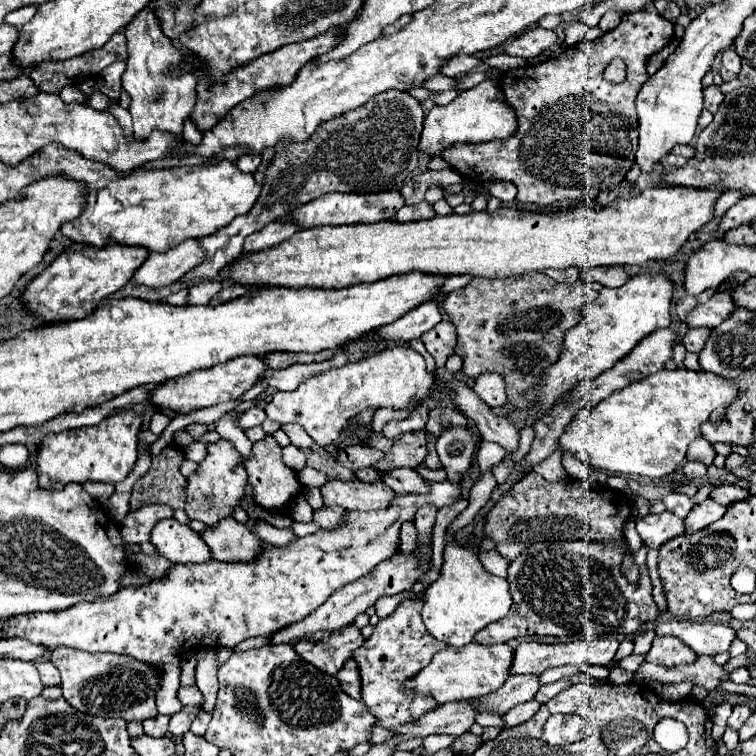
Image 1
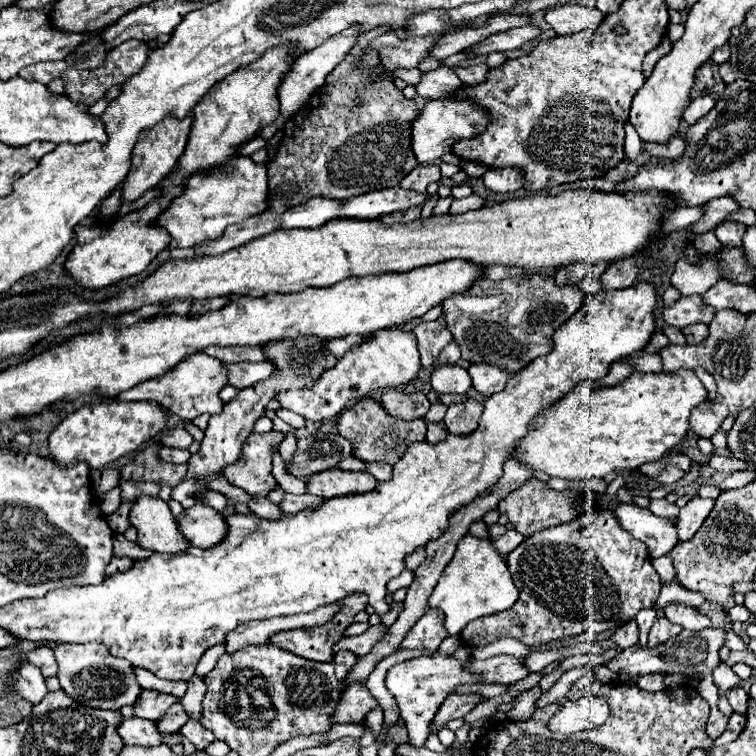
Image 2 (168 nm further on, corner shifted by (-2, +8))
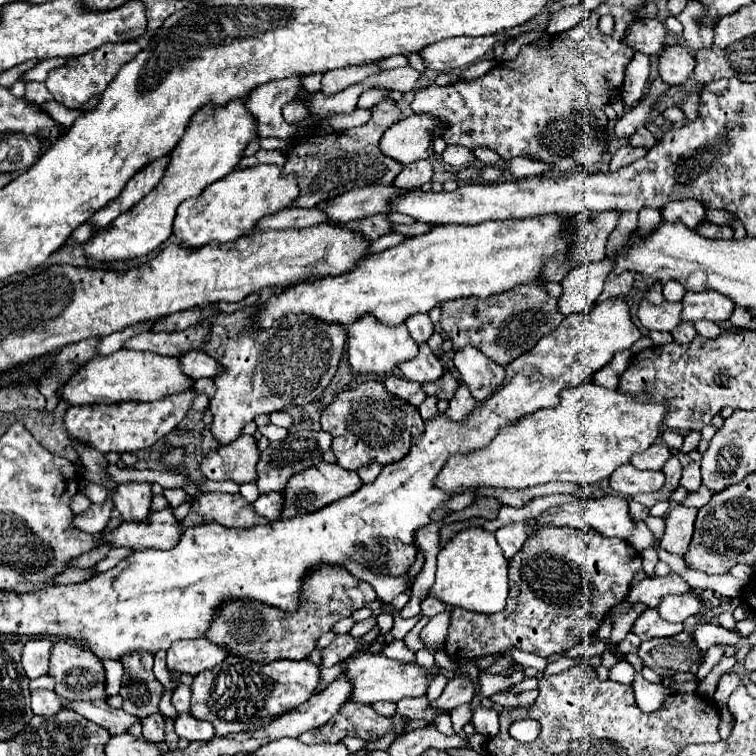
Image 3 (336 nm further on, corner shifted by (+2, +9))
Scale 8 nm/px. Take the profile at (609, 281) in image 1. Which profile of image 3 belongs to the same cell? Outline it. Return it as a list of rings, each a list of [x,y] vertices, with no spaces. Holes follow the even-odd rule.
[[[630,271],[610,273],[608,279],[606,279],[606,285],[604,285],[604,291],[600,293],[598,301],[606,301],[606,299],[612,299],[612,297],[626,295],[630,291],[632,283],[634,283],[634,273],[630,273]]]

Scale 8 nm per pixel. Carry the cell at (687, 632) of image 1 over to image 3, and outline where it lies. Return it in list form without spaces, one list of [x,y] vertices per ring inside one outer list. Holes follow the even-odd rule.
[[[692,593],[682,595],[666,595],[658,607],[660,615],[670,623],[684,623],[688,617],[702,611],[702,601]]]

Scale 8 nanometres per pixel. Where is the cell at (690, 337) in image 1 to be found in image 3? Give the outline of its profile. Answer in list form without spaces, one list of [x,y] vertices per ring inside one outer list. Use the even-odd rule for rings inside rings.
[[[682,321],[680,327],[676,327],[676,331],[672,331],[672,337],[676,343],[690,343],[694,337],[696,337],[696,329],[694,329],[694,323],[688,323],[688,321]]]

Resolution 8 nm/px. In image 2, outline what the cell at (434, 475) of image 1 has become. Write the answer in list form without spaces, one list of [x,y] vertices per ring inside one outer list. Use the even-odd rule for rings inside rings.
[[[426,422],[426,426],[428,426],[428,436],[426,436],[426,440],[428,442],[440,442],[440,440],[444,440],[444,436],[446,436],[446,424],[444,422]]]

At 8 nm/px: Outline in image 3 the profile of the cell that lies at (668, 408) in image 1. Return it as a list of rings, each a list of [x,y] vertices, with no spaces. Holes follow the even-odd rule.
[[[584,383],[580,387],[560,391],[560,403],[552,409],[542,409],[520,419],[512,427],[504,427],[496,439],[474,453],[452,455],[440,475],[436,485],[448,493],[462,493],[476,485],[486,487],[506,487],[506,489],[526,489],[534,485],[544,485],[550,481],[570,481],[578,485],[598,485],[612,475],[612,471],[624,463],[630,463],[630,457],[646,451],[658,437],[664,417],[668,415],[670,405],[662,403],[640,403],[636,395],[622,393],[620,389],[598,387],[596,383]]]

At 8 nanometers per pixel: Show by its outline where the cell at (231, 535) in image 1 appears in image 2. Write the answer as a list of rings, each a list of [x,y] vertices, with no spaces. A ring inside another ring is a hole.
[[[206,504],[184,510],[180,516],[176,516],[176,522],[188,544],[198,548],[216,546],[220,540],[224,540],[228,528],[224,516]]]

